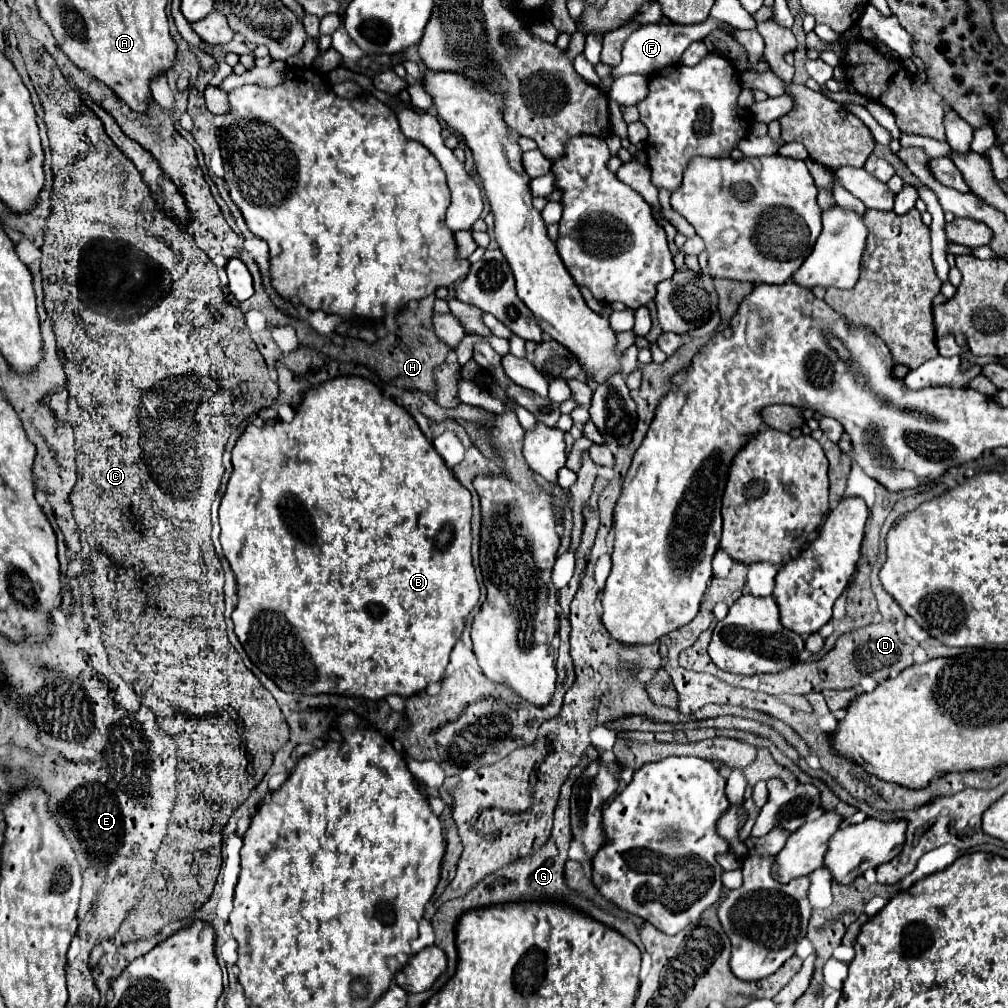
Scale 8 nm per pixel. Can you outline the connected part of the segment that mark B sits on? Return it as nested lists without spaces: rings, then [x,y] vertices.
[[[337,376],[333,380],[327,380],[319,386],[309,388],[299,406],[295,408],[295,418],[293,422],[283,422],[277,420],[273,424],[265,422],[263,426],[253,426],[249,424],[245,428],[245,432],[237,438],[235,448],[231,452],[231,462],[233,462],[233,474],[229,478],[225,496],[221,500],[219,506],[219,524],[221,524],[221,534],[219,534],[219,542],[223,546],[223,556],[229,560],[231,570],[235,572],[237,578],[237,608],[233,612],[233,624],[235,624],[235,634],[241,642],[241,646],[245,648],[247,656],[251,658],[251,662],[263,672],[267,674],[279,688],[283,688],[285,692],[301,692],[301,694],[343,694],[343,696],[361,696],[361,698],[371,698],[371,700],[381,700],[389,694],[399,694],[399,696],[413,696],[421,690],[427,688],[427,684],[431,682],[439,682],[443,678],[443,672],[449,664],[449,654],[455,646],[455,642],[459,640],[463,628],[465,628],[465,618],[469,616],[469,612],[475,608],[475,604],[479,602],[479,584],[475,580],[475,568],[471,562],[471,492],[453,476],[453,472],[447,468],[447,464],[443,462],[443,458],[439,456],[439,452],[435,450],[435,446],[431,444],[431,440],[421,432],[421,428],[417,426],[417,422],[413,420],[413,416],[397,402],[393,402],[391,398],[383,396],[383,392],[367,378],[363,376]]]

